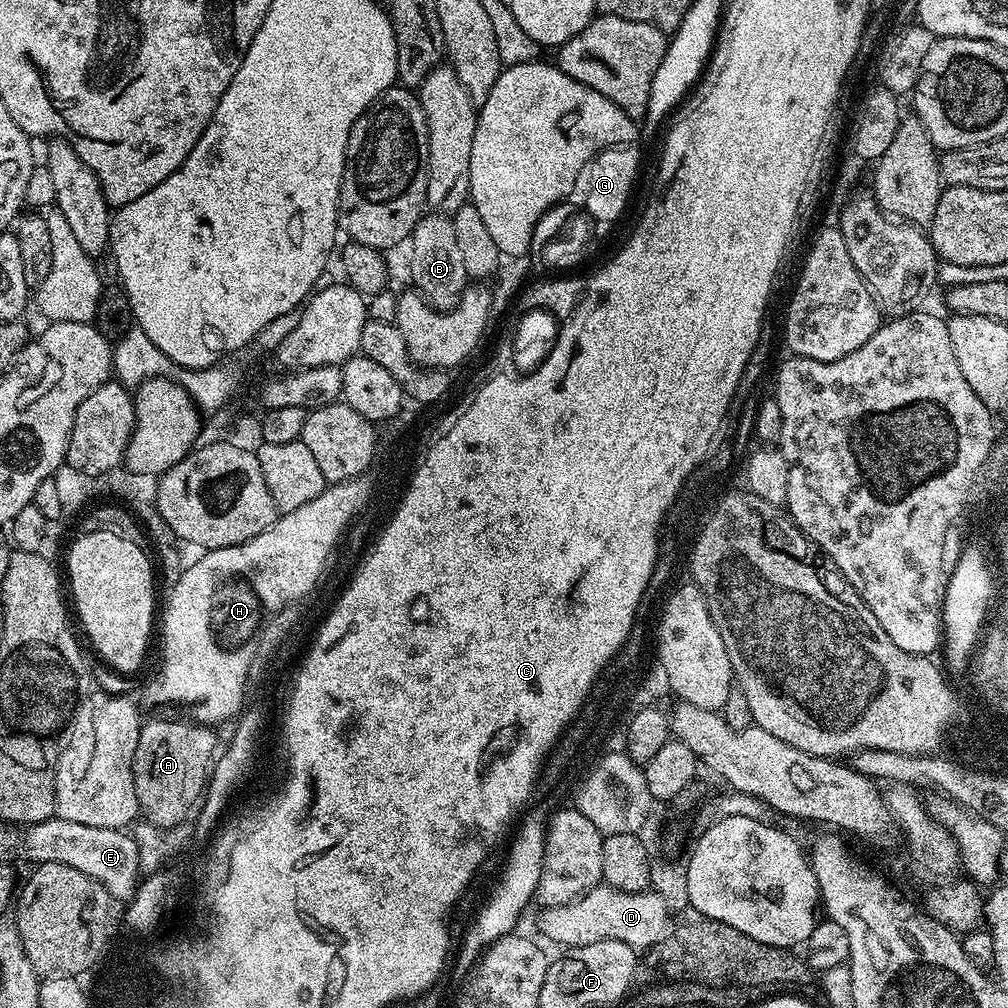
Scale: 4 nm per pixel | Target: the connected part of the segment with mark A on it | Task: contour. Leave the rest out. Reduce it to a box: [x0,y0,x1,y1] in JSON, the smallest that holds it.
[132,724,212,829]

